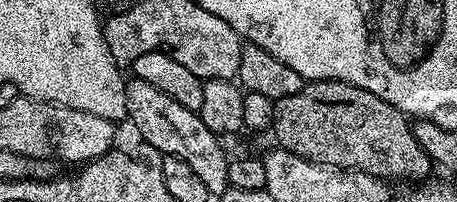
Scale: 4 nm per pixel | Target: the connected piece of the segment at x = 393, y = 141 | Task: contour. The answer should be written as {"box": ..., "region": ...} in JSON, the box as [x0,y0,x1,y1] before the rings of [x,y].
{"box":[271,81,431,181],"region":[[[311,81],[295,95],[276,102],[271,133],[277,136],[280,148],[311,163],[358,169],[372,177],[417,181],[431,168],[427,151],[419,147],[406,114],[379,99],[379,95],[342,81]]]}

